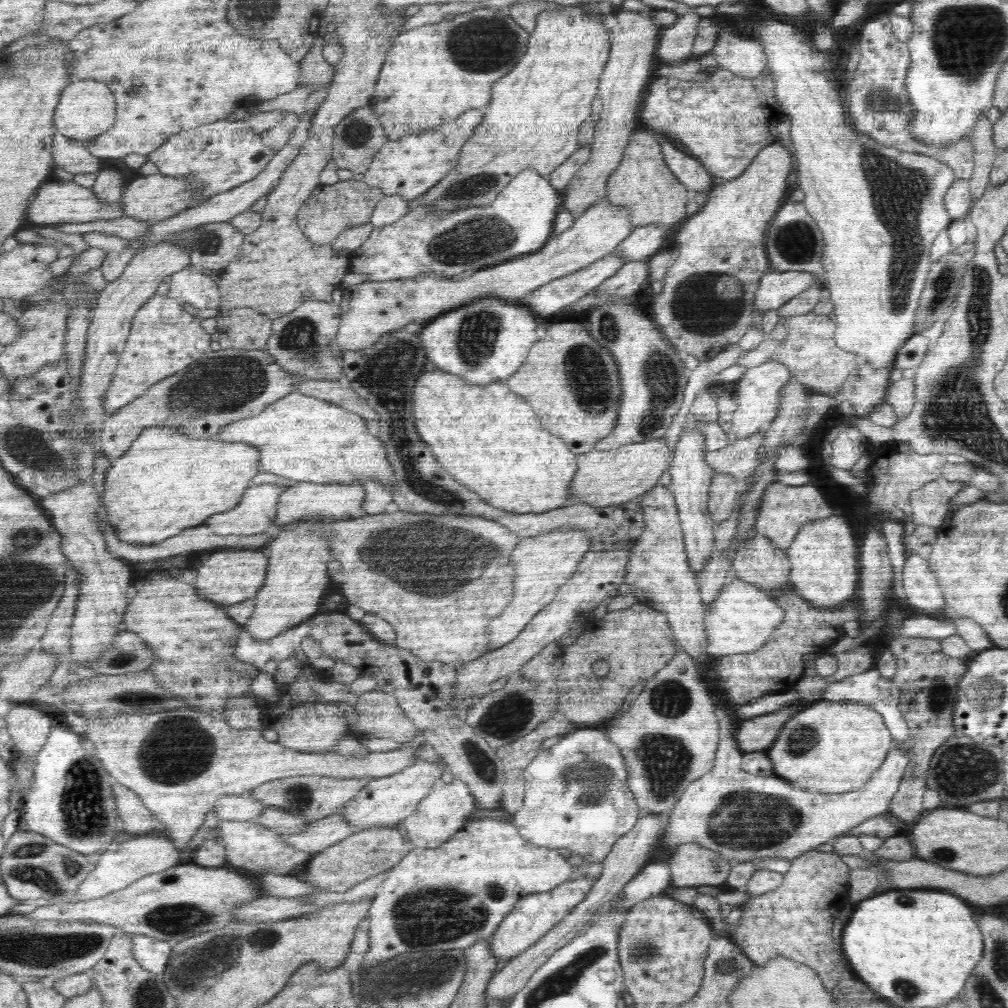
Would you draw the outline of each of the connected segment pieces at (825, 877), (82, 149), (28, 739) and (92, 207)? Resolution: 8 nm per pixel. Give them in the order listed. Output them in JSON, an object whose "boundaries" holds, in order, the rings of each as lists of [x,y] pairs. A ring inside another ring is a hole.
{"boundaries":[[[[810,850],[791,861],[790,870],[783,874],[783,882],[776,890],[751,896],[750,900],[742,906],[739,926],[735,929],[735,933],[732,934],[731,928],[726,925],[723,934],[734,941],[754,965],[764,966],[768,960],[777,957],[788,958],[815,970],[822,979],[824,988],[831,991],[840,979],[848,975],[849,971],[838,960],[838,952],[836,952],[832,937],[834,917],[848,900],[849,871],[849,866],[842,861],[838,853]]],[[[62,134],[54,136],[53,162],[55,165],[70,172],[70,174],[97,173],[102,166],[102,160],[94,156],[86,144],[72,142]]],[[[16,706],[5,716],[14,745],[24,756],[34,756],[47,742],[52,730],[52,715],[30,706]]],[[[48,182],[39,186],[38,192],[32,195],[25,214],[25,222],[36,225],[59,225],[64,223],[96,222],[96,220],[118,220],[124,218],[124,209],[120,202],[102,203],[96,199],[92,188],[80,186],[74,182]]]]}

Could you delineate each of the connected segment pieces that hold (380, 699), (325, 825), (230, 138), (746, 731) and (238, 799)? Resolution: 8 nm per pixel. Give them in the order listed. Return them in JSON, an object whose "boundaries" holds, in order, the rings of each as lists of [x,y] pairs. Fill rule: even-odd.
{"boundaries":[[[[377,690],[366,692],[359,696],[355,709],[357,726],[355,729],[352,725],[349,733],[358,740],[365,734],[402,744],[410,742],[420,732],[393,695]]],[[[338,812],[324,820],[314,819],[305,828],[307,829],[282,837],[286,844],[312,855],[358,832],[345,818],[342,820]]],[[[222,119],[204,124],[192,130],[180,131],[151,152],[147,157],[154,162],[164,176],[195,178],[203,184],[200,199],[208,201],[212,196],[233,190],[256,178],[272,160],[278,150],[268,148],[261,136],[244,120]]],[[[795,700],[785,705],[778,712],[744,719],[736,730],[740,753],[766,752],[766,750],[770,749],[772,743],[778,738],[784,723],[801,711],[800,704],[808,703]]],[[[249,791],[239,795],[224,795],[213,806],[216,818],[221,821],[248,821],[260,817],[268,808],[250,796]]]]}

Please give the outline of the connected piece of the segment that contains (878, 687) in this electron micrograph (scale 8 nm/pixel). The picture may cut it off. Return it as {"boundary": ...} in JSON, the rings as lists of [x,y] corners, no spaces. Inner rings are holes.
{"boundary":[[[869,669],[861,674],[850,676],[841,682],[834,682],[822,692],[824,693],[824,701],[864,702],[864,704],[874,706],[874,710],[882,714],[884,724],[886,724],[888,730],[892,732],[892,738],[896,740],[896,744],[898,744],[898,746],[904,746],[904,748],[908,748],[908,750],[912,748],[912,742],[914,741],[911,739],[908,724],[904,722],[902,712],[900,712],[900,690],[890,678],[882,676],[877,669]]]}

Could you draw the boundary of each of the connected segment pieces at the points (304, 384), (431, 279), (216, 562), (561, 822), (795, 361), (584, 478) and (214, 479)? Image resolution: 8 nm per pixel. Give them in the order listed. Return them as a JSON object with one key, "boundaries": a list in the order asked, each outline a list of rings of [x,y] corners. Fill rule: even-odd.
{"boundaries":[[[[344,374],[341,380],[300,379],[294,384],[293,390],[301,392],[304,396],[312,396],[326,402],[334,402],[344,408],[350,408],[349,411],[358,412],[364,419],[378,420],[376,411],[372,410],[368,402],[350,387]]],[[[602,199],[594,202],[582,216],[575,218],[574,225],[567,232],[556,236],[553,234],[536,253],[522,255],[486,270],[478,270],[476,274],[466,276],[462,280],[446,280],[430,271],[416,278],[368,281],[343,289],[339,304],[339,330],[337,336],[330,340],[332,353],[341,358],[344,351],[355,351],[374,345],[386,332],[394,332],[408,325],[419,328],[439,314],[481,298],[496,297],[513,302],[516,302],[516,298],[522,300],[523,296],[534,292],[547,282],[575,273],[612,254],[620,242],[630,236],[634,228],[628,208],[613,206],[606,199]]],[[[250,549],[214,550],[205,561],[195,566],[197,571],[195,592],[204,600],[227,606],[248,600],[264,584],[269,557],[266,551]],[[226,550],[226,552],[224,552]]],[[[580,728],[552,748],[542,750],[522,772],[525,785],[523,806],[513,815],[513,824],[526,841],[549,849],[568,848],[571,854],[584,856],[585,866],[602,862],[618,837],[627,833],[641,813],[634,793],[626,784],[628,772],[620,748],[610,741],[602,728]]],[[[810,311],[808,314],[787,318],[786,325],[789,334],[784,340],[766,338],[754,350],[742,351],[736,365],[749,369],[774,359],[788,367],[790,376],[809,387],[813,392],[823,393],[830,397],[836,395],[841,390],[844,380],[862,360],[857,354],[846,352],[836,344],[834,318],[831,315],[816,315]]],[[[663,437],[616,446],[612,450],[592,450],[577,455],[578,472],[572,477],[569,486],[571,497],[563,506],[588,503],[594,508],[600,508],[631,501],[658,484],[660,476],[671,466],[673,452],[674,448],[668,447]]],[[[151,426],[140,432],[136,440],[132,442],[131,447],[117,458],[106,470],[105,481],[103,484],[103,493],[101,494],[101,506],[105,515],[103,522],[109,524],[117,534],[120,542],[128,544],[154,544],[166,540],[171,536],[180,534],[184,529],[204,524],[204,520],[208,516],[212,516],[230,509],[233,509],[240,502],[243,494],[250,486],[250,478],[253,478],[260,472],[260,464],[258,464],[258,450],[250,444],[242,444],[242,442],[220,442],[220,440],[210,440],[210,438],[188,438],[184,431],[174,426]]]]}

